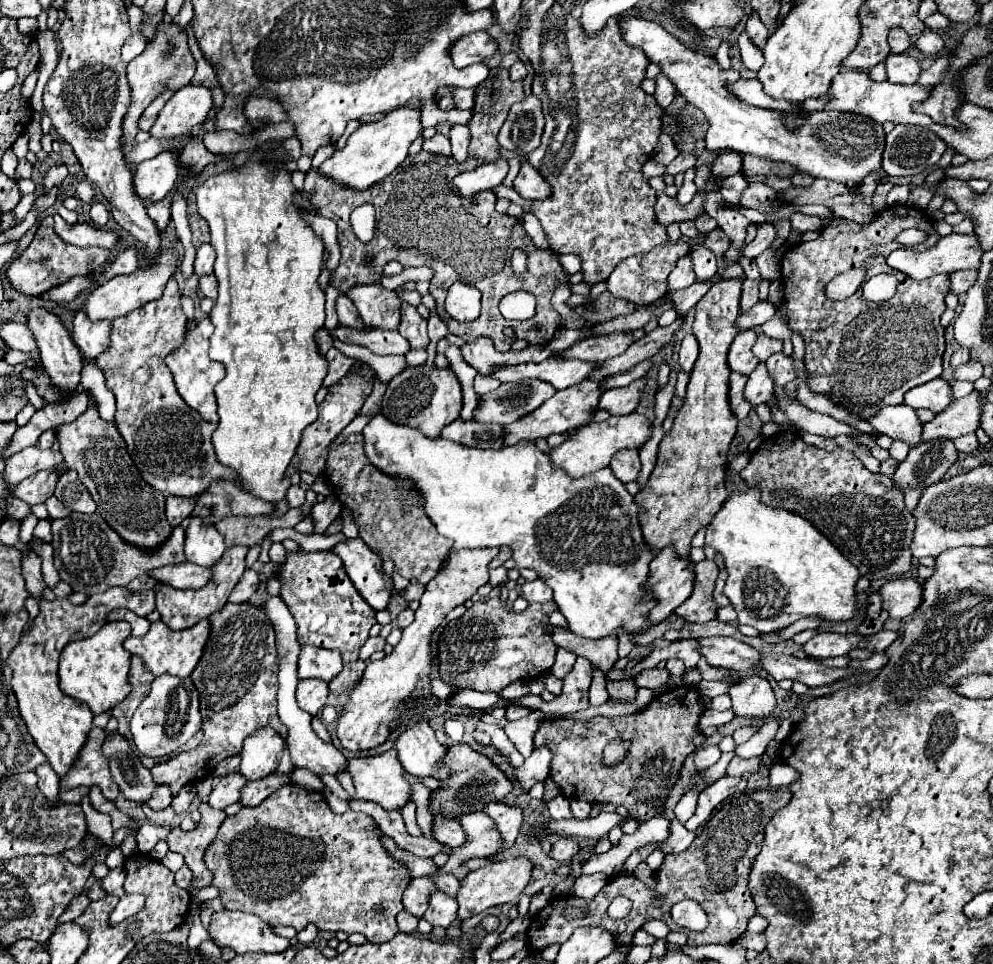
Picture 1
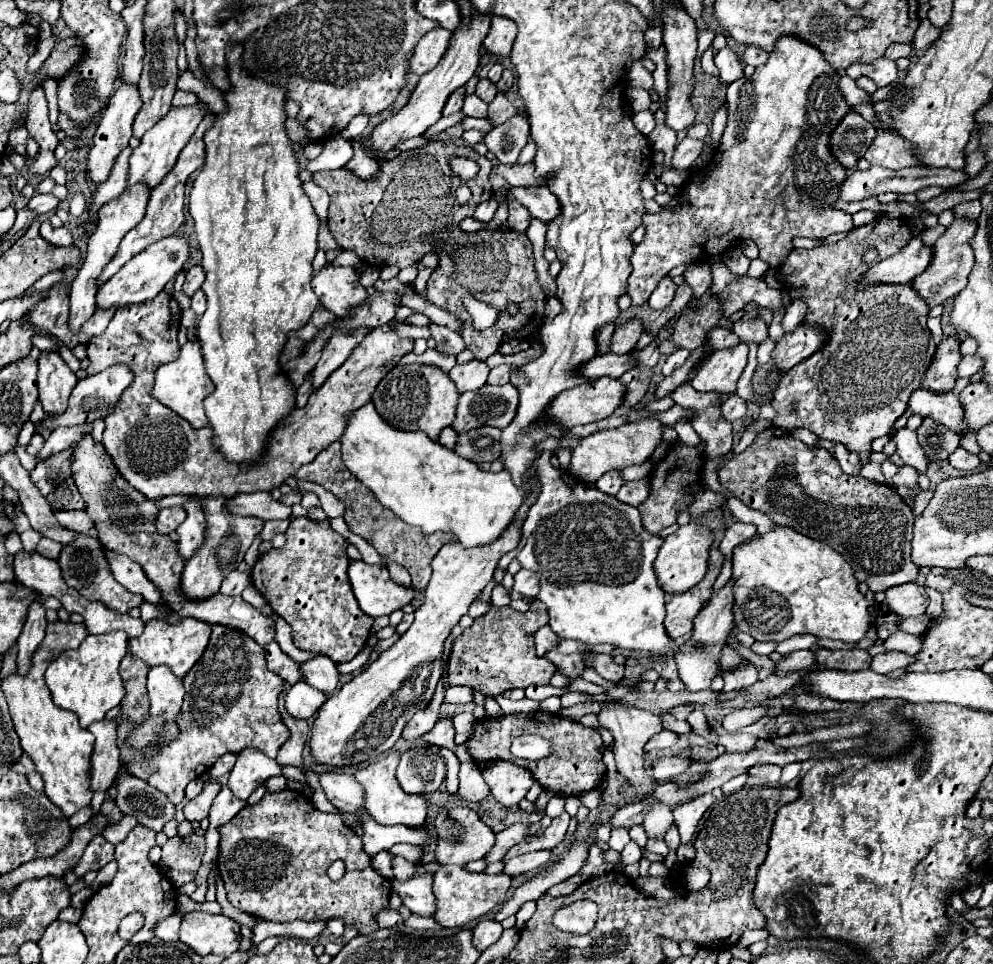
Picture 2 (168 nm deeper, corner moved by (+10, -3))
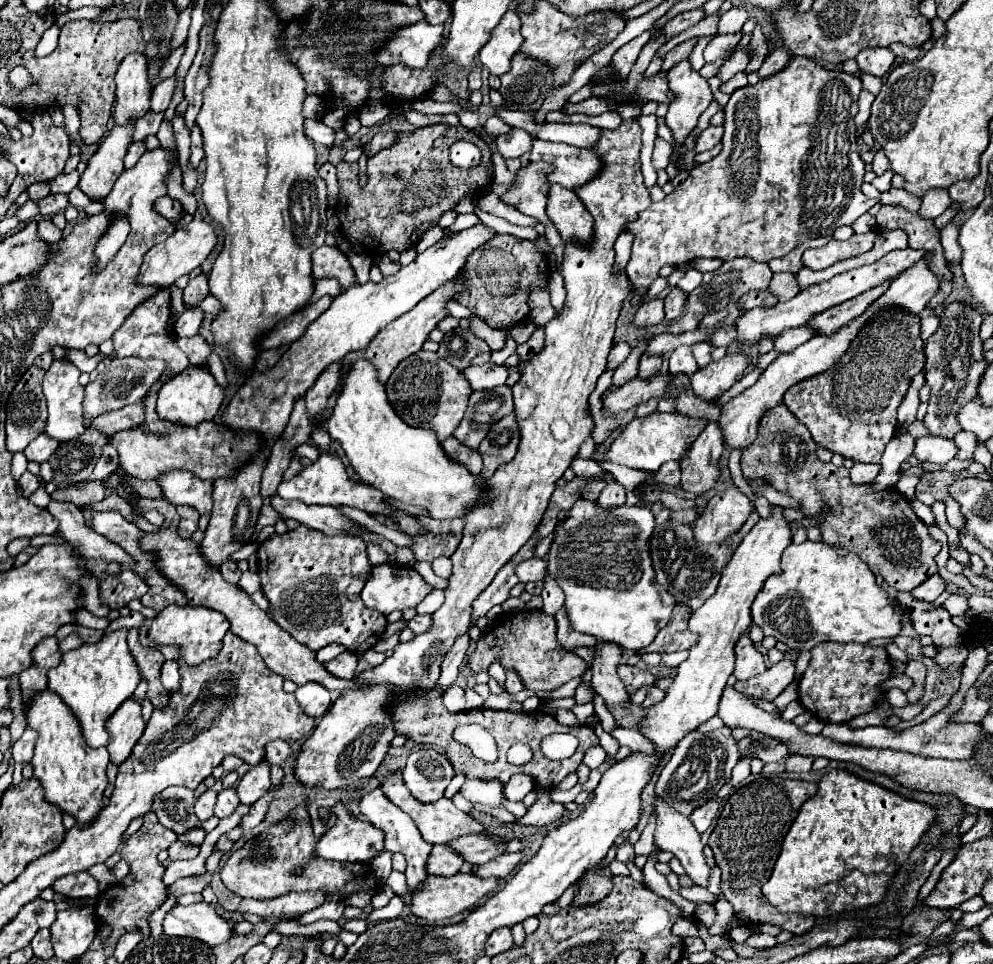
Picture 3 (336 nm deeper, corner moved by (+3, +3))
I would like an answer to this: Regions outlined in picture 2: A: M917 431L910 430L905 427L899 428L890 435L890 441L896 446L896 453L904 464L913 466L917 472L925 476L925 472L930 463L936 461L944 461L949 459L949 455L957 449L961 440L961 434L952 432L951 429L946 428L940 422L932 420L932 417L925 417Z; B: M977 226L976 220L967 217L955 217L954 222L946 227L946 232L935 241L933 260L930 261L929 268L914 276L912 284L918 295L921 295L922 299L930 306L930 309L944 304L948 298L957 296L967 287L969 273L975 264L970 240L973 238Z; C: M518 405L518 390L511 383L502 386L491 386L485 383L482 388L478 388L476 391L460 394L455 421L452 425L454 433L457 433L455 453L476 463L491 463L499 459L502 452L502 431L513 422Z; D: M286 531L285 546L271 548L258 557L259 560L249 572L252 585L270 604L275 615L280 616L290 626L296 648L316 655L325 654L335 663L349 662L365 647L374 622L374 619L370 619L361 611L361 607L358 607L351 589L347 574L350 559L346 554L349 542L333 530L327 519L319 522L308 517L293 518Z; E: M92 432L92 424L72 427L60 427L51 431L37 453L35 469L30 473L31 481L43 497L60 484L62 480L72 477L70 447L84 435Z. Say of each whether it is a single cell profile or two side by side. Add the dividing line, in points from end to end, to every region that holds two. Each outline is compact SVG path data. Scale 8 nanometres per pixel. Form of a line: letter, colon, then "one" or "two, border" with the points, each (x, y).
A: two, border (916, 432), (917, 441), (922, 447), (929, 463)
B: one
C: two, border (502, 430), (491, 425), (480, 425), (457, 433)
D: one
E: two, border (69, 449), (58, 451), (37, 462)

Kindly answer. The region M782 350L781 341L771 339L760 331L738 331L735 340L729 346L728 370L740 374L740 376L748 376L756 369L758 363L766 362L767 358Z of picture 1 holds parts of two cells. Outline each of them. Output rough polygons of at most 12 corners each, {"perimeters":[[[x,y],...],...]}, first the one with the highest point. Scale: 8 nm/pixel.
{"perimeters":[[[738,331],[728,370],[748,376],[760,362],[752,347],[758,331]],[[758,331],[752,347],[754,357],[766,362],[783,344]]]}

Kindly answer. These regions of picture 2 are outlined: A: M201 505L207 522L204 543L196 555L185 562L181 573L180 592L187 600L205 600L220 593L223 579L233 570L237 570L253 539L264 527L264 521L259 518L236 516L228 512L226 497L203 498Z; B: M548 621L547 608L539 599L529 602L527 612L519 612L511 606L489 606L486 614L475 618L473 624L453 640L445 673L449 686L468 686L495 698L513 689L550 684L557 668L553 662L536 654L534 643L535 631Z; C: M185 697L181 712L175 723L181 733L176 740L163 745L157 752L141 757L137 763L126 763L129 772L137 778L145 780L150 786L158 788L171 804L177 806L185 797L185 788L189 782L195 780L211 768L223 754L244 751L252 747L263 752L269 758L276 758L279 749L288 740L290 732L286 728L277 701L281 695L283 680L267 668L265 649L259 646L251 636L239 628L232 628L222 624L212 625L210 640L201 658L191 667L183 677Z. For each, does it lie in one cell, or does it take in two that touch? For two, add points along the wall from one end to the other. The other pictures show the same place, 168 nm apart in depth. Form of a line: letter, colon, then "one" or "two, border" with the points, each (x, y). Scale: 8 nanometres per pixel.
A: one
B: one
C: one

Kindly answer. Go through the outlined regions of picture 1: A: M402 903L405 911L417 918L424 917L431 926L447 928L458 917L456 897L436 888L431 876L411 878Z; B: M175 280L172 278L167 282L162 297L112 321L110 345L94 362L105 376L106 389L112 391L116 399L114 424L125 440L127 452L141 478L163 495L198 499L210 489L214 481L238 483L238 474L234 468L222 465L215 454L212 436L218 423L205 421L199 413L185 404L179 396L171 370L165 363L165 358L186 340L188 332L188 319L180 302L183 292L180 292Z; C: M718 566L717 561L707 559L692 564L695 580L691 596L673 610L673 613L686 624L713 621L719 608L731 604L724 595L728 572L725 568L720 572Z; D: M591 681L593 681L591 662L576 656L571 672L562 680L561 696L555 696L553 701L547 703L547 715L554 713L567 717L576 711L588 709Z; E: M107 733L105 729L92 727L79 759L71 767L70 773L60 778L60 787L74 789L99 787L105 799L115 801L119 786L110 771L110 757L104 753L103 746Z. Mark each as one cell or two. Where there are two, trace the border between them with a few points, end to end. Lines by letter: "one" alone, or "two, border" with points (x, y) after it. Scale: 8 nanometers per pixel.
A: two, border (436, 888), (427, 897), (424, 916)
B: one
C: two, border (720, 572), (714, 580), (712, 592), (712, 598), (718, 608)
D: one
E: one

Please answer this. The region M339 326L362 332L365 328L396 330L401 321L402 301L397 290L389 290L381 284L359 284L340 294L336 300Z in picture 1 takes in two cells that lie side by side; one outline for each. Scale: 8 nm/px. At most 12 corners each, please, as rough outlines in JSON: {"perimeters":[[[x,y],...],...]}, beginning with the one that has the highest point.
{"perimeters":[[[371,283],[346,294],[366,328],[396,330],[397,290]],[[346,293],[336,303],[339,326],[362,332],[361,314]]]}

